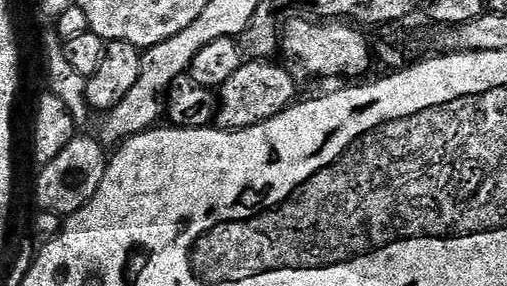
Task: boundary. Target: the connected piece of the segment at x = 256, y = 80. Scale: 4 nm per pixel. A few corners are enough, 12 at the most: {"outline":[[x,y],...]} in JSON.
{"outline":[[248,60],[219,88],[216,126],[242,131],[296,100],[285,69]]}

